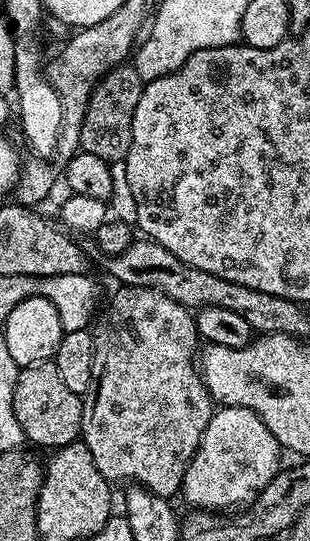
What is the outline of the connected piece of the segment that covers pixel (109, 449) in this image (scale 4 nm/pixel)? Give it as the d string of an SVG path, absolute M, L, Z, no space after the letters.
M124 285L116 290L107 310L105 305L93 325L93 379L83 397L81 440L89 447L89 455L93 455L93 463L97 463L97 471L105 480L129 481L171 499L182 488L187 462L195 456L213 412L211 392L203 386L197 368L201 338L195 330L192 310L169 299L159 289Z

